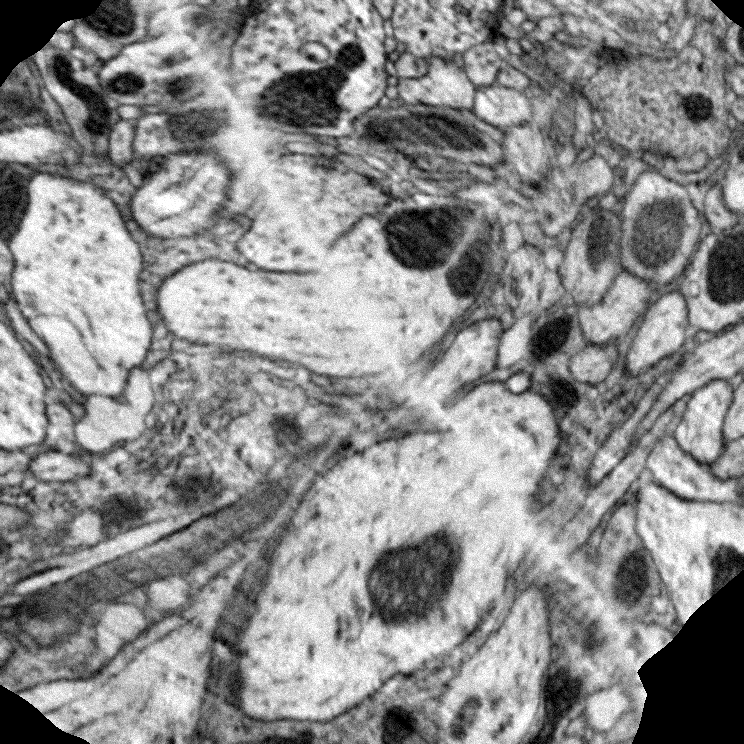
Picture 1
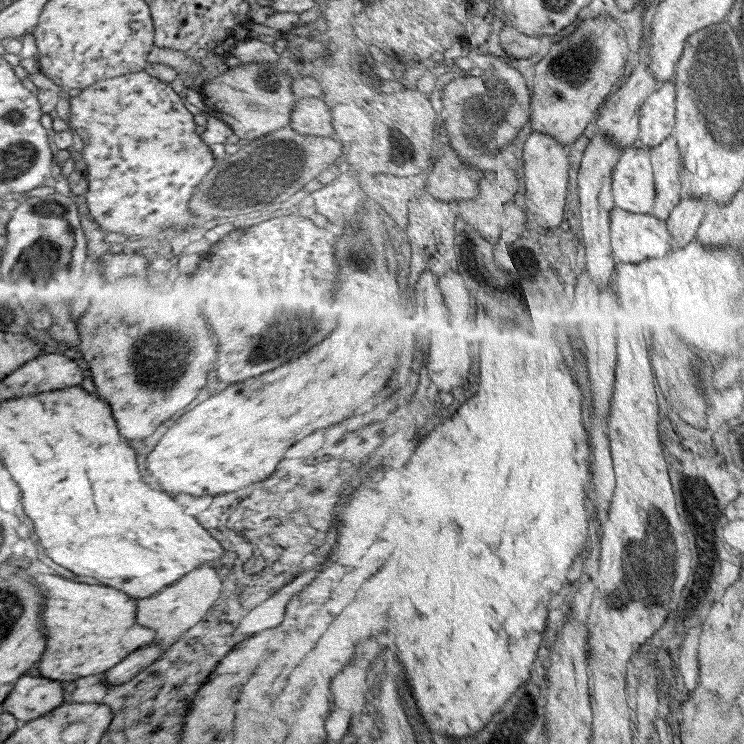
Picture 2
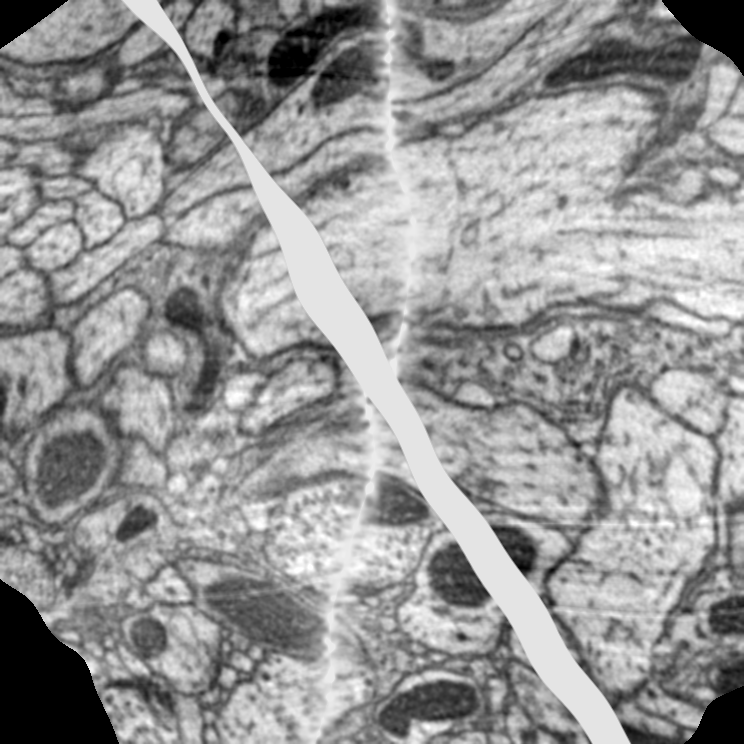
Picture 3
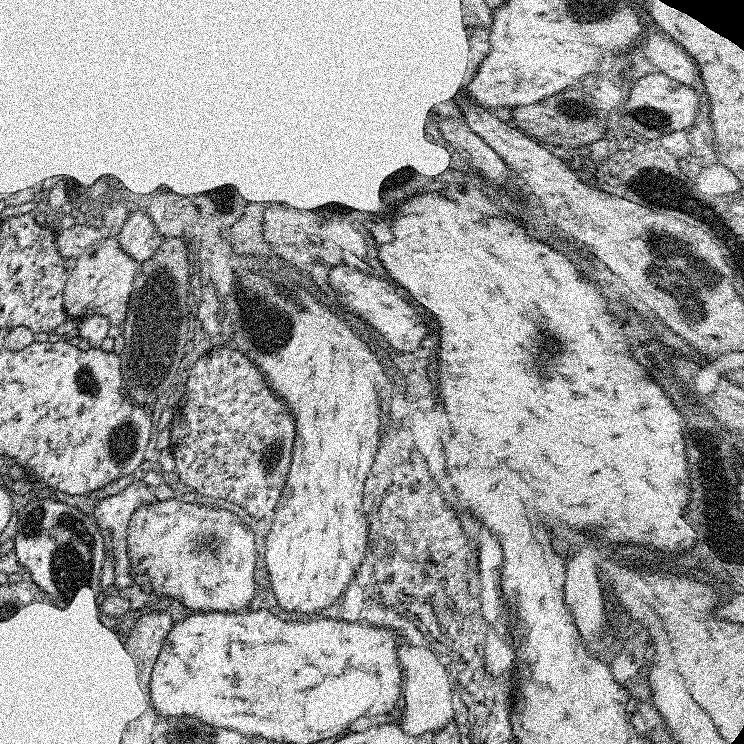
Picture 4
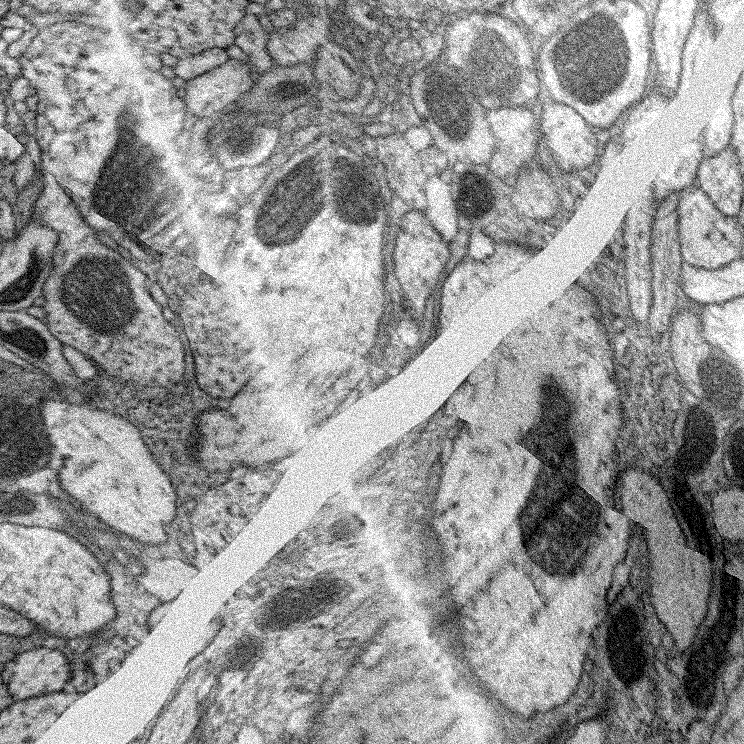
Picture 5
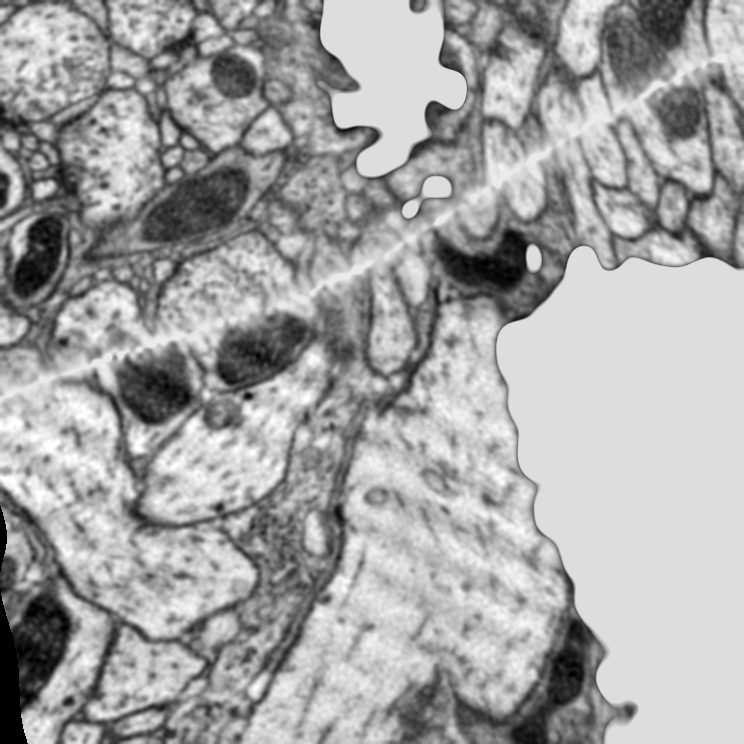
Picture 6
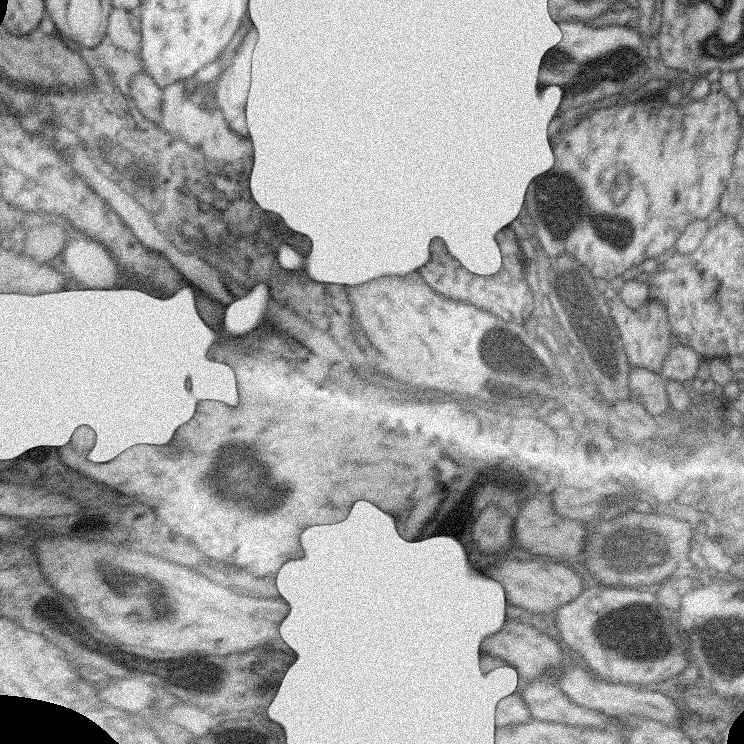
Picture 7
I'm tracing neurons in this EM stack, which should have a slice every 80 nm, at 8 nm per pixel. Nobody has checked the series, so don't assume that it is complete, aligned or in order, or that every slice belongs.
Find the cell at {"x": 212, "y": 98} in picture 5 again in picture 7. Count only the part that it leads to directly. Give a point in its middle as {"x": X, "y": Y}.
{"x": 645, "y": 341}

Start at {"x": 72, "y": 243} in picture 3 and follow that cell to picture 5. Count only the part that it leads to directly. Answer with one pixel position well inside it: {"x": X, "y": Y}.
{"x": 711, "y": 241}

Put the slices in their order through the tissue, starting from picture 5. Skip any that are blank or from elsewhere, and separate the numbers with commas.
5, 1, 7, 4, 2, 3, 6

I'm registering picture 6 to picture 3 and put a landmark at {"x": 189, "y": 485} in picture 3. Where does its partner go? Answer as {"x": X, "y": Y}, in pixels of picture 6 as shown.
{"x": 353, "y": 191}

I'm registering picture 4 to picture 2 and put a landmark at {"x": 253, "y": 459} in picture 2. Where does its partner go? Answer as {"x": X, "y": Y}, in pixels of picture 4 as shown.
{"x": 349, "y": 532}

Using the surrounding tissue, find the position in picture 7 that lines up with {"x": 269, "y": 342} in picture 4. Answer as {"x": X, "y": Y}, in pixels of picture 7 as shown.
{"x": 493, "y": 345}

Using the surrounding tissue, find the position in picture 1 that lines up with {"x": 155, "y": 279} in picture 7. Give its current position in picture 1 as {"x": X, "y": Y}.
{"x": 214, "y": 543}

